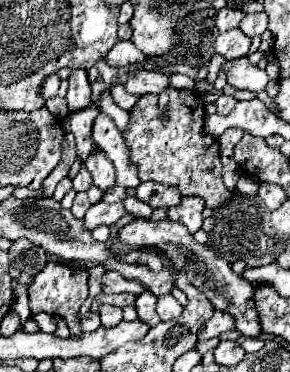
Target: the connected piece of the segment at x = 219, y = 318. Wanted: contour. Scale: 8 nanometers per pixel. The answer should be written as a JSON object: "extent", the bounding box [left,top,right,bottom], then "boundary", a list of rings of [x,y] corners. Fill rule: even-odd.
{"extent":[197,312,235,342],"boundary":[[[215,312],[213,318],[199,330],[197,334],[197,340],[203,342],[203,340],[209,340],[209,338],[215,338],[219,336],[221,332],[227,332],[227,330],[233,330],[235,328],[235,320],[231,318],[231,314],[223,314],[223,312]]]}

